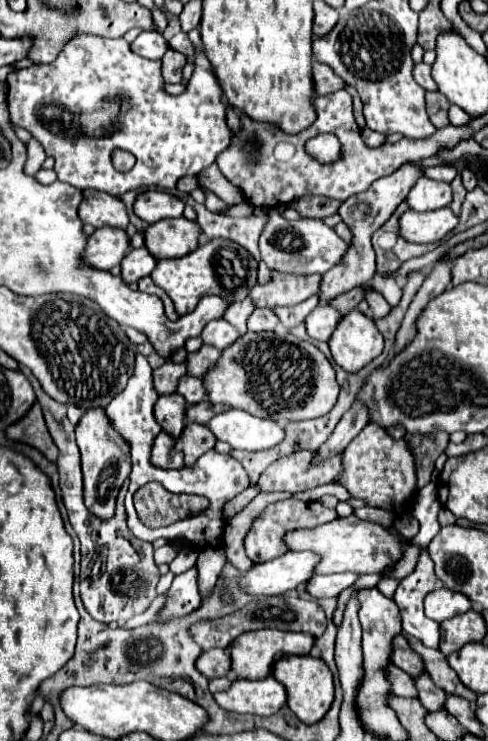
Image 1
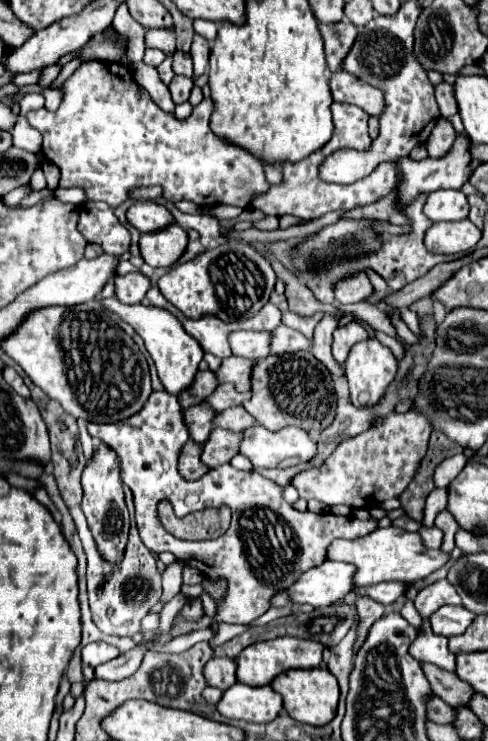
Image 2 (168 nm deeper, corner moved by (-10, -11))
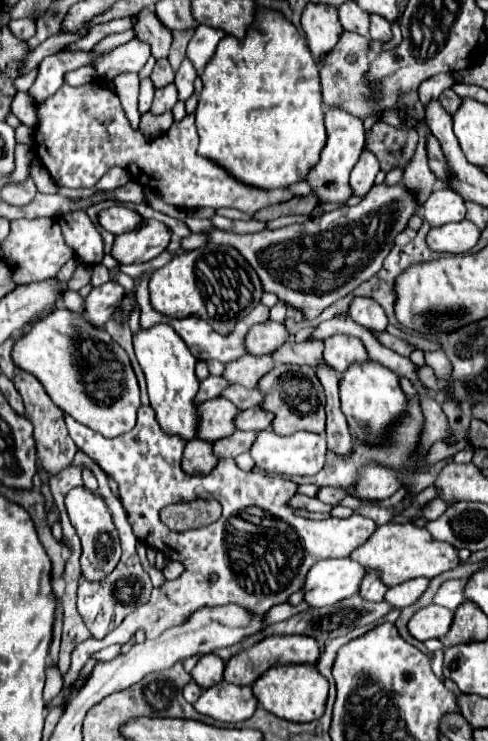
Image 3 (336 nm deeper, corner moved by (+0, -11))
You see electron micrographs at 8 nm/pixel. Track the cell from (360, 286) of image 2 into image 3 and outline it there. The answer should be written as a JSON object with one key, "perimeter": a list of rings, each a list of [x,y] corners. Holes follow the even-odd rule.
{"perimeter":[[[356,296],[350,302],[348,314],[354,322],[358,322],[358,324],[366,326],[368,330],[374,330],[374,332],[384,330],[388,324],[384,308],[374,298],[368,298],[368,296]]]}

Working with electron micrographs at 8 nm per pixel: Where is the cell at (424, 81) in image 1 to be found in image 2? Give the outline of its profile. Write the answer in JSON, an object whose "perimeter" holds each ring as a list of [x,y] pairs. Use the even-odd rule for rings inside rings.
{"perimeter":[[[442,82],[436,86],[436,102],[440,106],[442,116],[452,116],[458,112],[456,98],[452,96],[452,84],[448,84],[448,82]]]}

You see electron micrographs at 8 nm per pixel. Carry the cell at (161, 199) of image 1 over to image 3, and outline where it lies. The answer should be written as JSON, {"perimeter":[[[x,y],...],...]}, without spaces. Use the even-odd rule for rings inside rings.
{"perimeter":[[[114,204],[114,206],[108,206],[106,210],[100,212],[98,222],[104,230],[118,236],[118,234],[124,234],[124,232],[138,228],[142,222],[142,216],[136,210],[130,210],[122,204]]]}

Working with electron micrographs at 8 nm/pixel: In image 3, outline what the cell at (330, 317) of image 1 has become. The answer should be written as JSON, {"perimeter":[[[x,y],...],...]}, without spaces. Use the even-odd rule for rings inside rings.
{"perimeter":[[[334,334],[324,340],[324,360],[338,372],[344,372],[352,362],[368,360],[366,348],[360,338]]]}

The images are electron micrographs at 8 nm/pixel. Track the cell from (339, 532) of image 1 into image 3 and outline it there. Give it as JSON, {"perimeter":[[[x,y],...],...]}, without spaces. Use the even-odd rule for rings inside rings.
{"perimeter":[[[384,524],[374,530],[370,540],[366,540],[362,546],[358,546],[350,560],[356,560],[364,566],[366,574],[376,572],[378,578],[386,584],[402,584],[412,578],[434,578],[440,572],[452,570],[458,566],[458,552],[450,544],[442,544],[440,540],[434,540],[426,528],[418,528],[414,524]]]}

